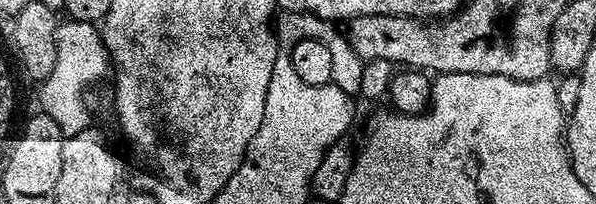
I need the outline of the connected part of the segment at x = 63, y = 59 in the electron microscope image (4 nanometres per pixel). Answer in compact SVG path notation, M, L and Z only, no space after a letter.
M70 18L56 27L57 62L53 74L41 81L39 104L42 115L53 118L61 126L64 137L86 132L92 127L91 108L87 105L87 91L109 72L109 57L103 41L102 31L95 24Z

